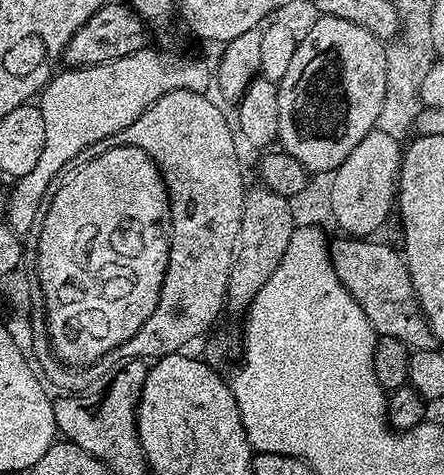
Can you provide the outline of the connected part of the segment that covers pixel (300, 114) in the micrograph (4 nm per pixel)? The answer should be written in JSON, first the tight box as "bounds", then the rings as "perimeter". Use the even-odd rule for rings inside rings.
{"bounds":[277,16,386,174],"perimeter":[[[317,16],[310,31],[306,32],[304,37],[299,38],[296,42],[296,54],[294,59],[290,59],[290,68],[286,71],[286,75],[282,75],[282,79],[277,84],[278,97],[278,145],[283,152],[289,153],[294,159],[298,159],[298,163],[302,163],[302,167],[308,170],[309,174],[316,173],[331,174],[339,165],[344,162],[346,155],[350,155],[350,151],[354,151],[354,147],[358,147],[358,143],[362,143],[362,139],[366,139],[366,135],[371,129],[377,128],[376,120],[382,111],[382,103],[386,99],[386,45],[379,37],[375,37],[370,31],[366,31],[366,27],[358,27],[358,23],[350,23],[346,19],[338,19],[337,17]]]}

